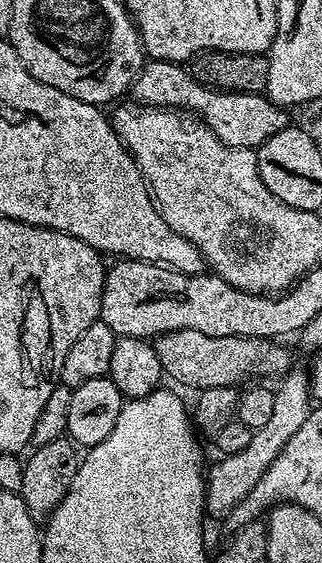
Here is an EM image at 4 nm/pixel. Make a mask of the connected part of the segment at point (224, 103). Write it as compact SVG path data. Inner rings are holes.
M146 61L145 67L133 81L131 98L139 106L164 106L199 118L212 128L224 146L234 146L250 152L256 151L257 147L271 140L275 132L279 132L291 122L291 118L285 115L288 113L265 94L212 90L199 84L193 73L180 62Z

